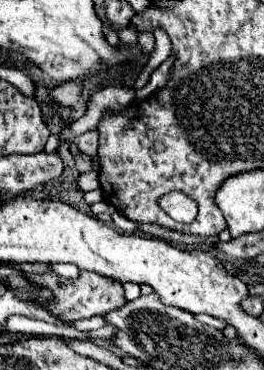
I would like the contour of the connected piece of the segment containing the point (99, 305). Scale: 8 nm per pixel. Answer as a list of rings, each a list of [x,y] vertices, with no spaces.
[[[79,270],[77,278],[61,278],[55,272],[45,272],[45,274],[25,274],[25,278],[37,286],[43,286],[51,290],[53,298],[45,304],[45,308],[57,316],[61,322],[75,322],[81,318],[91,318],[97,314],[107,314],[119,306],[123,306],[127,300],[123,296],[123,286],[109,276],[101,276],[97,272],[89,270]]]

